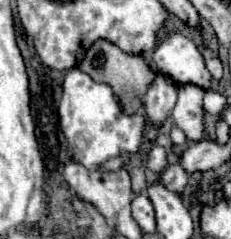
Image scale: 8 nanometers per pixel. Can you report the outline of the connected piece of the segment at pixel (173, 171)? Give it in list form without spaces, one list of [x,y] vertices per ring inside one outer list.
[[[176,160],[174,164],[170,164],[170,166],[162,172],[162,178],[160,178],[160,182],[162,182],[168,190],[172,190],[172,192],[176,192],[176,194],[182,194],[184,186],[188,184],[188,180],[190,180],[190,174],[188,174],[188,170],[184,170],[184,166],[180,166],[180,160]]]

